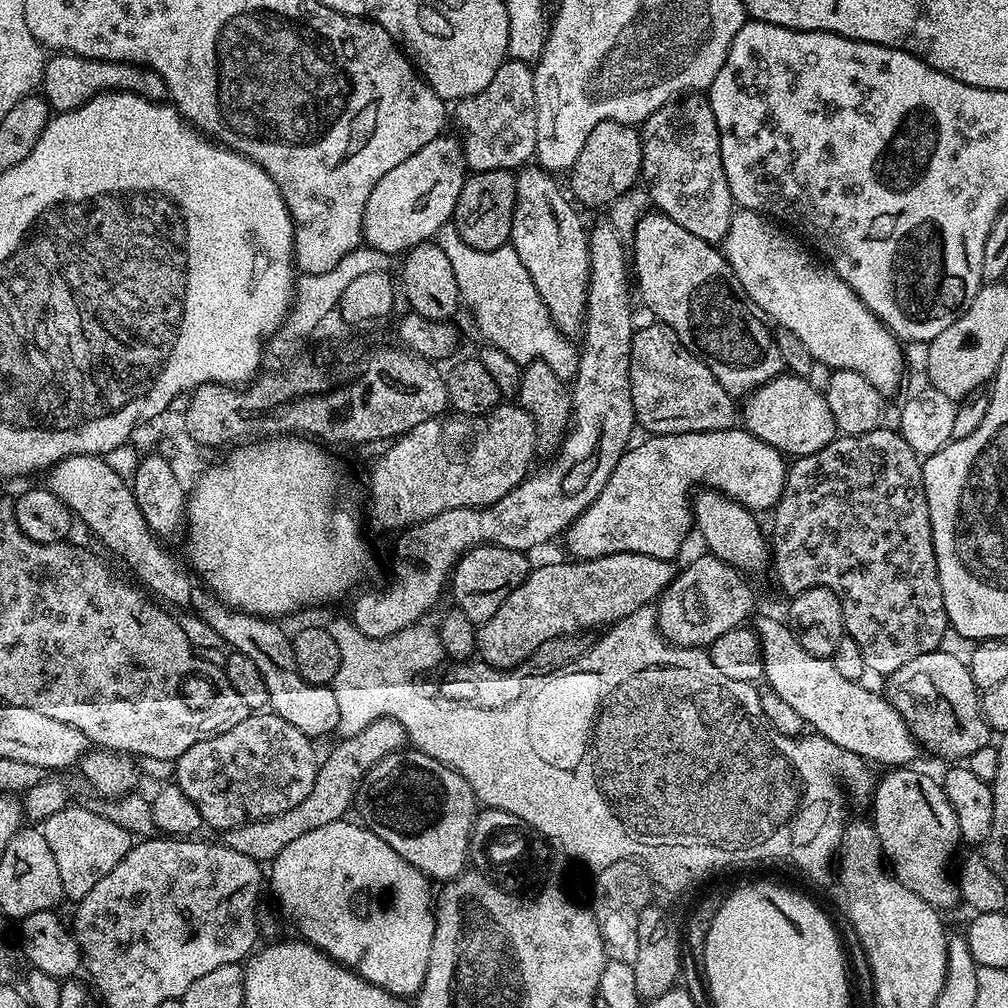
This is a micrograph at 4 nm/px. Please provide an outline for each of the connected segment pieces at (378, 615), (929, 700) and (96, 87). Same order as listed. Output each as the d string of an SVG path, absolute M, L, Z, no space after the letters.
M605 222L605 224L591 225L588 233L588 253L590 254L590 270L588 271L588 303L584 309L584 326L582 329L582 337L584 336L584 349L581 347L578 352L578 363L576 365L576 375L570 384L570 395L572 397L572 418L570 427L565 431L563 440L560 441L558 451L551 457L552 460L545 468L537 467L535 471L524 477L518 486L514 486L514 490L510 490L510 494L506 494L502 498L498 498L498 502L494 502L489 508L455 508L454 510L446 510L442 514L432 516L428 520L423 520L421 524L414 524L410 528L405 528L399 533L400 536L396 540L396 561L392 564L392 581L385 586L381 592L364 592L352 604L352 613L350 619L358 630L362 630L362 634L366 634L370 638L386 638L390 634L396 634L398 630L404 630L406 626L421 623L425 619L424 615L435 606L440 600L440 595L445 595L446 585L449 583L452 570L460 560L464 553L469 552L471 548L479 548L485 544L495 544L498 548L509 548L510 550L518 550L525 554L531 553L531 548L536 548L539 544L544 544L547 540L552 540L561 535L584 511L595 502L598 494L602 494L602 486L606 486L606 482L610 478L610 474L614 474L614 466L618 466L618 462L622 458L622 454L627 452L630 447L630 441L633 439L632 428L637 427L636 411L634 410L634 402L632 401L632 391L630 390L630 354L632 353L632 333L634 331L634 323L632 324L632 296L634 300L634 292L630 287L630 262L626 257L626 246L620 242L621 233L615 224Z
M937 650L930 654L918 654L902 670L894 670L886 677L886 697L902 714L910 734L915 738L917 745L928 752L933 752L936 756L945 756L948 762L963 761L974 750L982 750L989 747L991 736L994 736L993 729L989 728L988 720L984 716L982 707L981 689L974 686L974 678L970 678L968 665L964 664L960 658L948 654L944 650Z
M57 52L45 59L42 95L53 113L78 110L78 106L90 102L92 96L101 96L104 92L133 92L148 100L161 102L169 99L168 87L166 82L162 82L162 74L142 64L131 64L125 60L95 60L75 56L73 52Z

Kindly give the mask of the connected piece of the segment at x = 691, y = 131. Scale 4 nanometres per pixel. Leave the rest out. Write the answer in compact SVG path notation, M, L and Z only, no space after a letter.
M684 94L664 104L657 112L651 112L646 117L639 134L642 142L640 171L643 183L648 183L646 192L651 203L671 220L678 222L682 230L690 230L690 234L702 238L708 244L719 245L730 228L734 201L726 182L726 170L722 170L720 131L707 95Z

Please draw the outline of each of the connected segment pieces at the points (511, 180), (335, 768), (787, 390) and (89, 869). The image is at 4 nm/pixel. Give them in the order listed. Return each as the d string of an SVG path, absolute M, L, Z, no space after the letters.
M499 168L485 172L472 172L465 179L462 190L458 194L458 202L451 223L458 230L462 242L466 242L466 246L474 246L474 250L489 252L495 248L503 248L511 241L515 205L515 171Z
M382 718L378 722L370 722L370 726L366 726L366 730L362 730L353 736L345 736L339 742L341 744L334 745L332 753L325 760L323 757L319 761L314 778L314 790L310 790L310 794L306 794L304 801L298 802L298 806L294 806L294 810L286 810L286 814L278 814L265 820L246 822L245 824L239 824L237 828L227 829L222 836L223 844L230 846L230 850L238 850L238 854L246 854L250 858L261 862L275 860L278 854L282 854L282 850L286 850L286 846L290 846L290 842L302 838L302 834L310 834L310 830L318 830L318 826L330 826L330 822L345 819L349 815L348 807L351 804L353 807L358 796L358 789L368 773L371 772L372 767L392 752L401 751L405 747L406 737L404 727L397 720Z
M781 374L766 382L761 388L757 388L743 401L742 424L751 436L756 436L762 442L774 446L779 452L788 458L809 456L818 450L822 450L830 441L837 439L836 423L834 414L830 414L830 406L826 402L823 391L819 387L808 384L805 377L791 374Z
M69 806L50 814L42 821L42 831L50 850L54 853L54 862L58 865L58 874L62 877L62 890L65 897L78 902L94 890L97 882L102 882L118 862L132 848L134 837L131 832L122 830L118 822L110 822L102 814L93 812L91 807L75 808Z

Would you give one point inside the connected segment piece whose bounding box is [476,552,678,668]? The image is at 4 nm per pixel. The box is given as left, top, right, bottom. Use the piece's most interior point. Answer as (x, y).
(534, 613)

